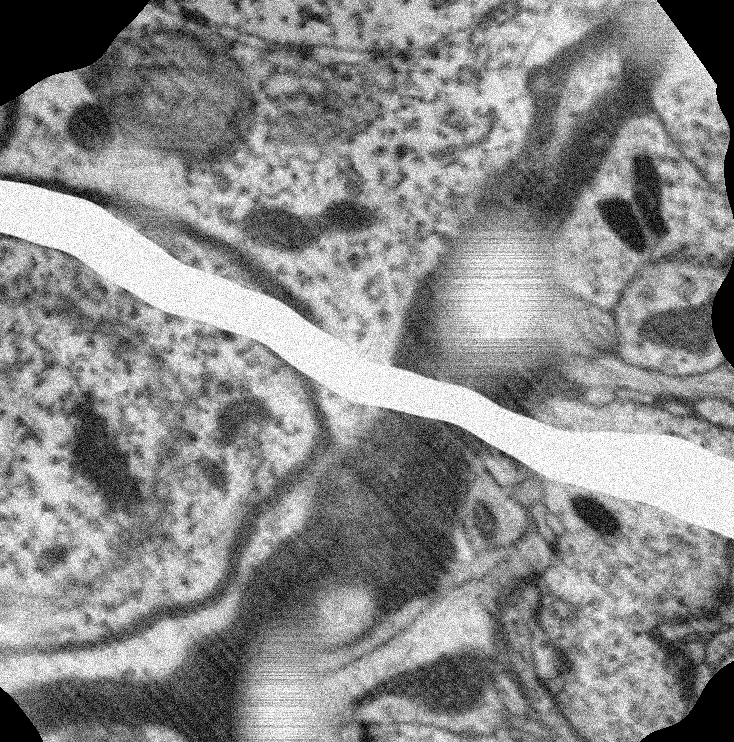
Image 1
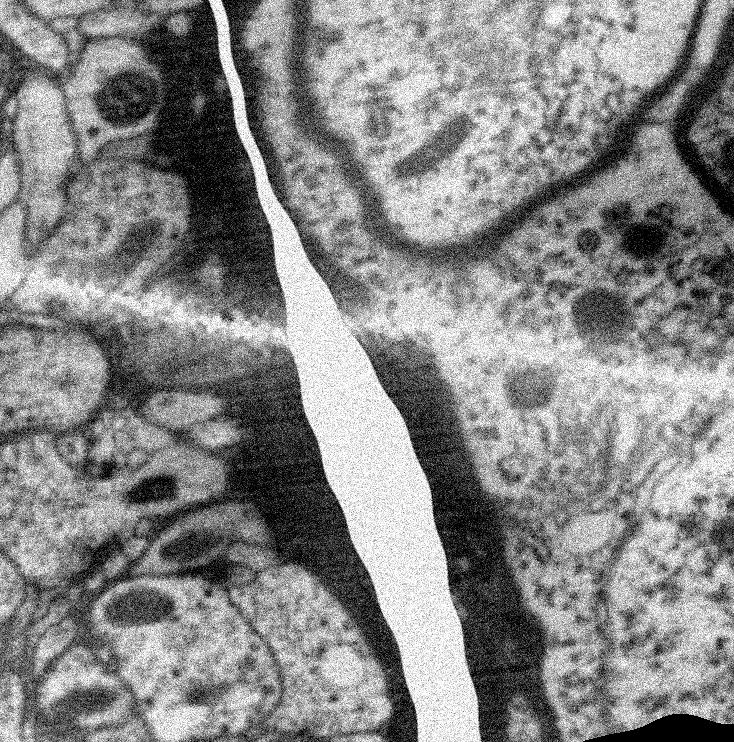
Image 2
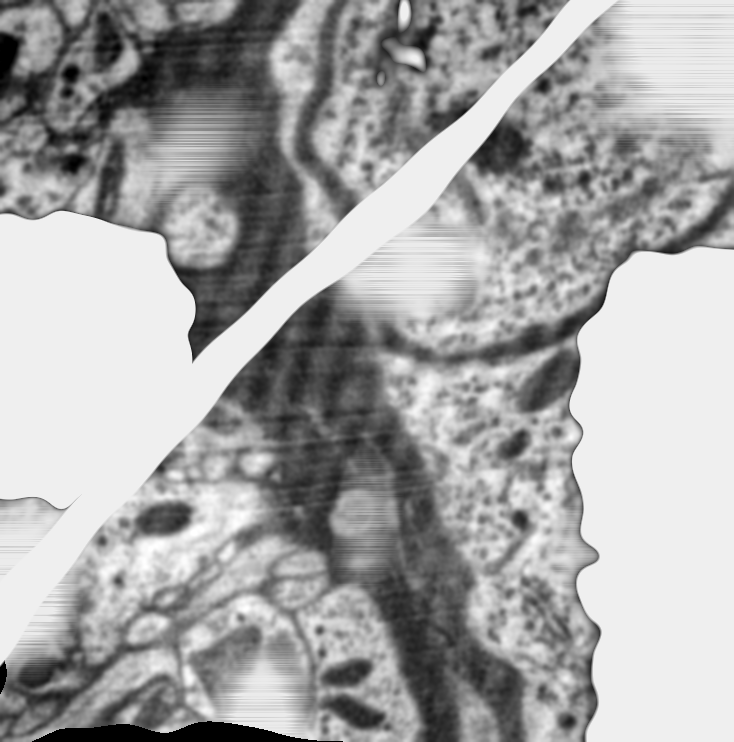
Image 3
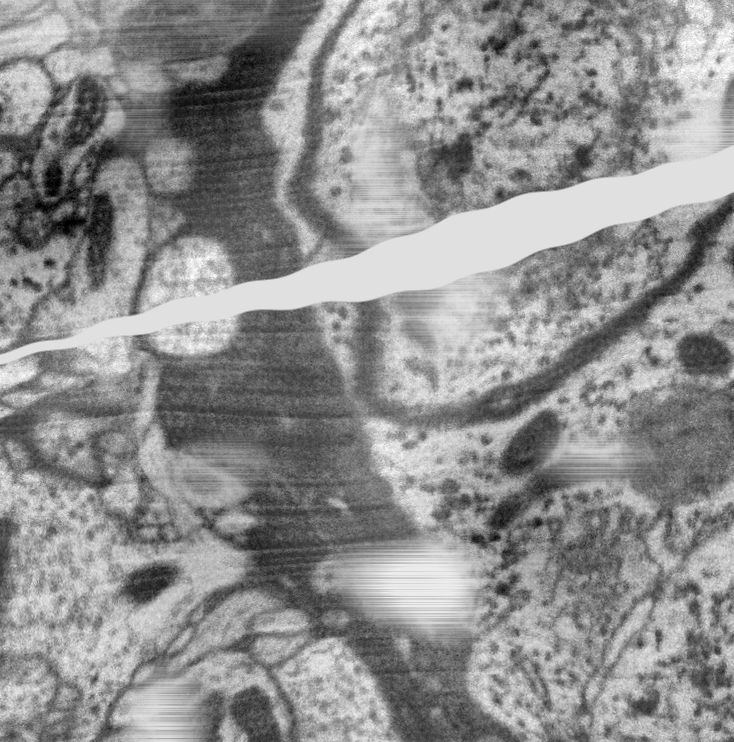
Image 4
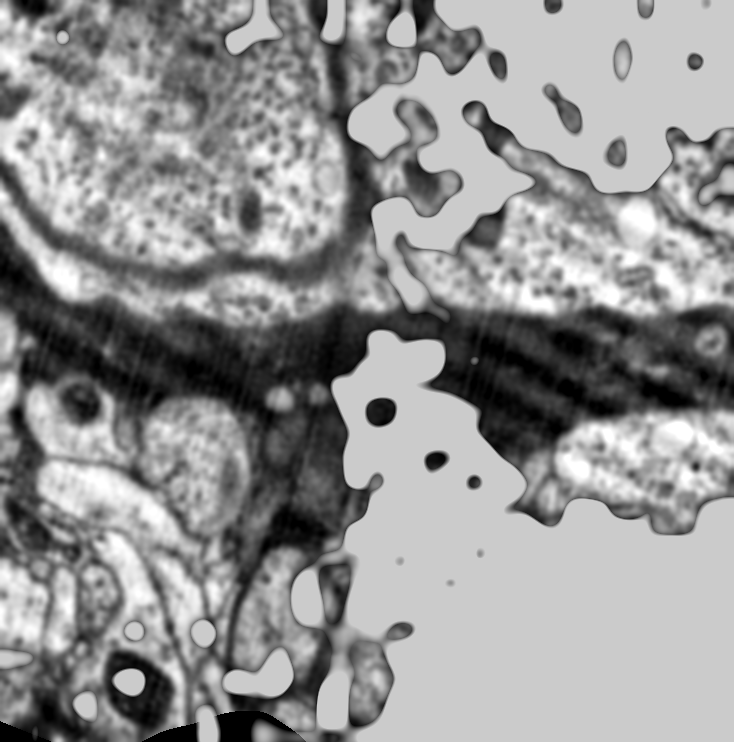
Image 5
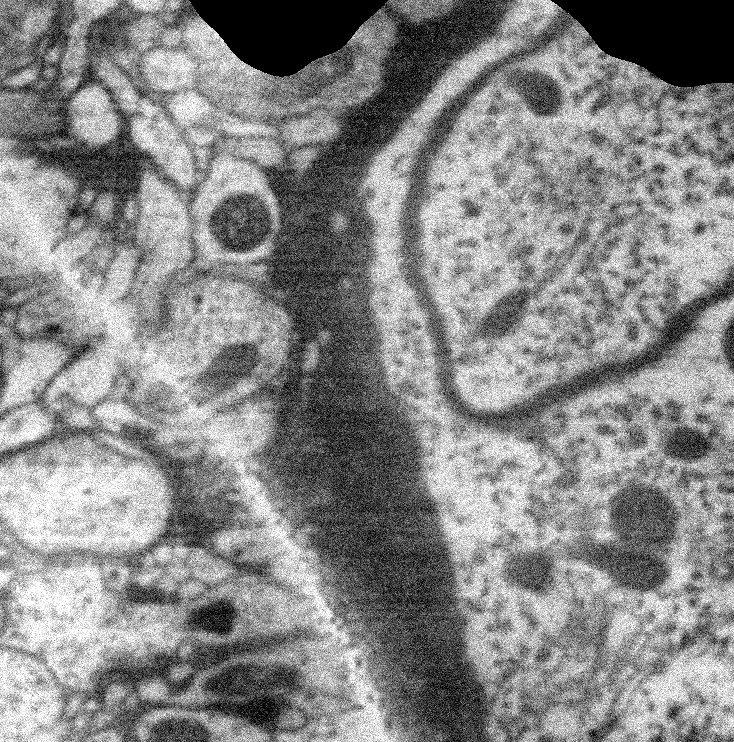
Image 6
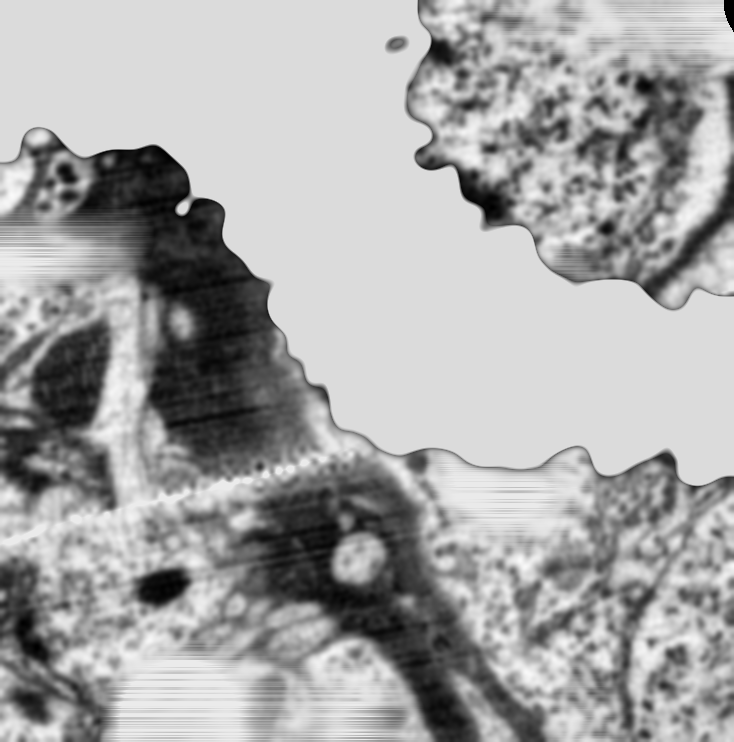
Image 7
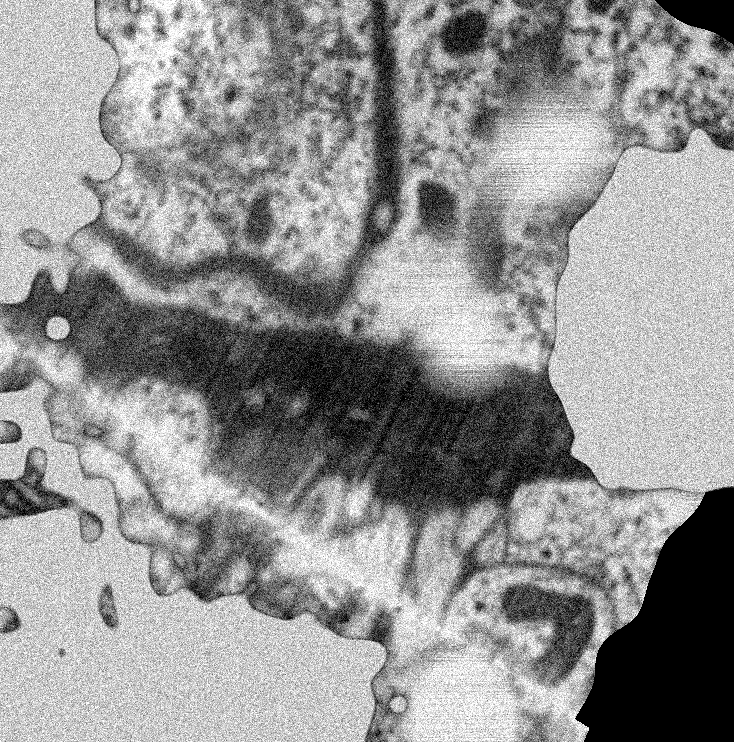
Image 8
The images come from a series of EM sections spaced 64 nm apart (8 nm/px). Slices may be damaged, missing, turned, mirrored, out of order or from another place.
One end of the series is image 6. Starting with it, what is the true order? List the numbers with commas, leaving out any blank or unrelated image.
6, 2, 5, 8, 4, 3, 1, 7

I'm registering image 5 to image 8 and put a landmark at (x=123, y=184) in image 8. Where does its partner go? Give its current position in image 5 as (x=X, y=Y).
(x=112, y=220)

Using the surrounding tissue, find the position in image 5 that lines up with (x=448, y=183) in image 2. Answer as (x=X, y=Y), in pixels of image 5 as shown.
(x=278, y=186)

